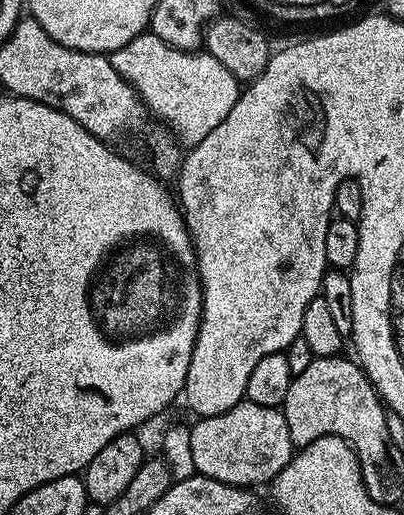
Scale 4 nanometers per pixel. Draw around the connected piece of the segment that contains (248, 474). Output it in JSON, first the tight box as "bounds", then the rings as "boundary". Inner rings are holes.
{"bounds":[189,402,295,486],"boundary":[[[242,402],[231,410],[214,416],[203,416],[196,421],[197,425],[189,428],[191,434],[191,455],[195,458],[197,472],[210,476],[224,484],[238,486],[268,485],[287,466],[287,462],[295,455],[295,445],[291,442],[291,434],[287,430],[285,413],[281,408],[268,408],[258,404]]]}

